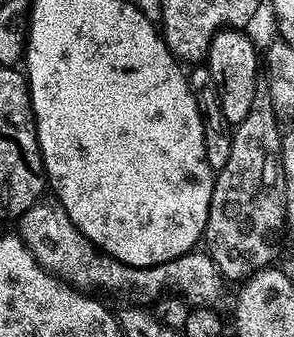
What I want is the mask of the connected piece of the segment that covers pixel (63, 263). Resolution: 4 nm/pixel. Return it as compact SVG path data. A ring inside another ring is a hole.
M42 198L31 209L27 209L20 217L19 238L27 245L27 249L37 259L38 263L47 271L54 272L58 279L78 288L84 289L89 293L101 293L97 291L106 291L109 295L114 295L117 299L125 299L129 305L152 305L158 299L164 299L170 293L176 293L186 303L193 307L204 307L206 305L217 305L227 287L226 280L221 278L219 269L215 261L204 250L194 249L175 257L166 263L160 263L154 267L132 267L115 257L111 257L107 252L96 247L92 241L87 238L79 228L67 217L63 205L54 201L52 198Z

